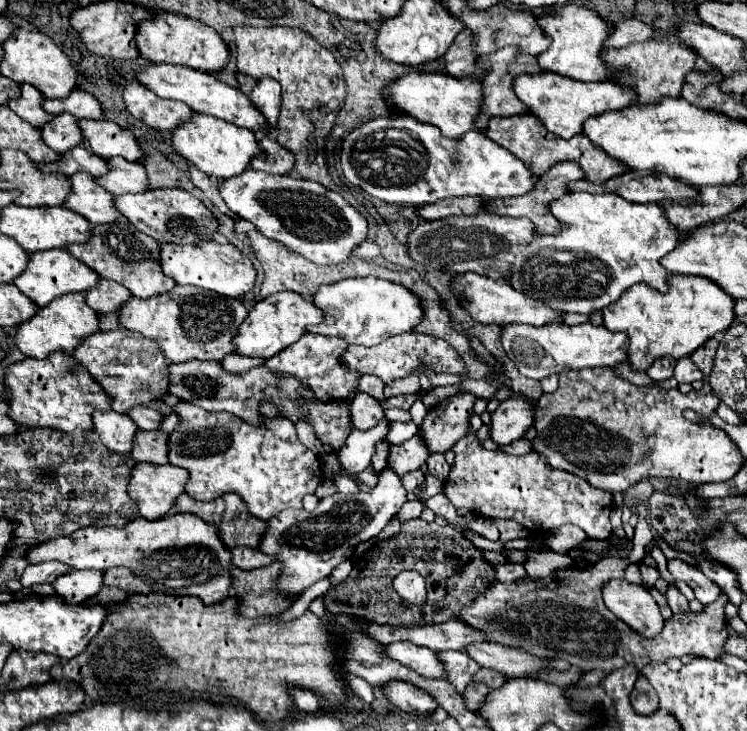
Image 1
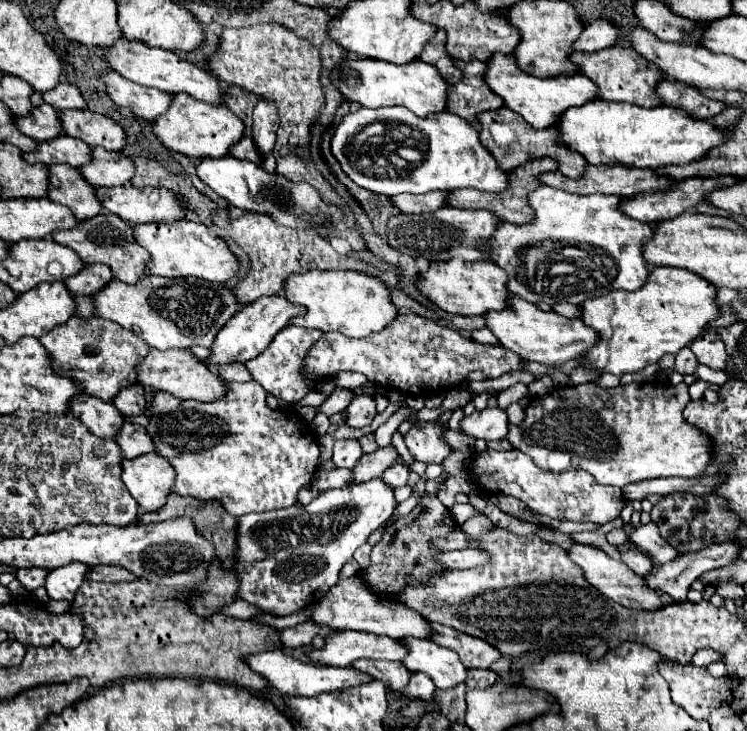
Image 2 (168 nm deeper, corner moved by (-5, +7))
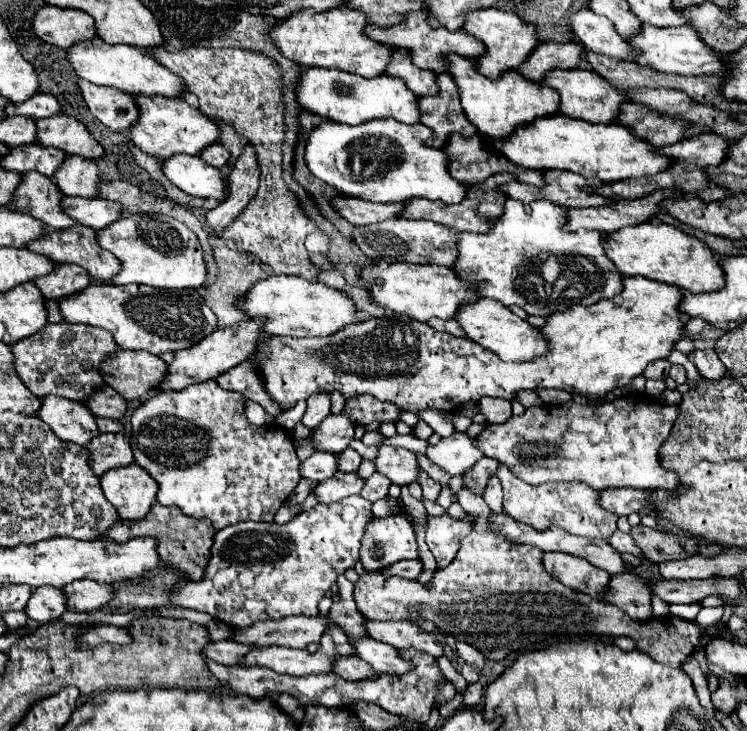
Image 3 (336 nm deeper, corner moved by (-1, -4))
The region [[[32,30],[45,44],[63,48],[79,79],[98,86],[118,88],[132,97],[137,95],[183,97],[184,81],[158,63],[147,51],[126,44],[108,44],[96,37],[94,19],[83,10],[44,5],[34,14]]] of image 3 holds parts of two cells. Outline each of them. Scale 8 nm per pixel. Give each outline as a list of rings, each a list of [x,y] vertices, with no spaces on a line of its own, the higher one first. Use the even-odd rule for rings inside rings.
[[[44,5],[34,14],[32,30],[45,44],[68,50],[83,40],[94,39],[94,19],[83,10]]]
[[[99,37],[83,40],[65,50],[65,56],[79,79],[98,86],[118,88],[132,97],[137,95],[183,97],[184,81],[158,63],[147,51],[126,44],[108,44]]]

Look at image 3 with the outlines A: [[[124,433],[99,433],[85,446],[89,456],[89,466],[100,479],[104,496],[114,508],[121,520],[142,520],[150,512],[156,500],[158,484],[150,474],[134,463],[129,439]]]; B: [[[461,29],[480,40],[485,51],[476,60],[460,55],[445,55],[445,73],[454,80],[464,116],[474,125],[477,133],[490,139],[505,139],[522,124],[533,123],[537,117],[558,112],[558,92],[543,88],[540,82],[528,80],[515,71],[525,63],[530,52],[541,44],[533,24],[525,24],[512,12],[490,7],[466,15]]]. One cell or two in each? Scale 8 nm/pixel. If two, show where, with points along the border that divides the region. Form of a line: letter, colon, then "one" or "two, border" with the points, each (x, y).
A: two, border (133, 463), (110, 468), (99, 477)
B: two, border (476, 60), (476, 69), (483, 75), (494, 79), (505, 70), (514, 71)

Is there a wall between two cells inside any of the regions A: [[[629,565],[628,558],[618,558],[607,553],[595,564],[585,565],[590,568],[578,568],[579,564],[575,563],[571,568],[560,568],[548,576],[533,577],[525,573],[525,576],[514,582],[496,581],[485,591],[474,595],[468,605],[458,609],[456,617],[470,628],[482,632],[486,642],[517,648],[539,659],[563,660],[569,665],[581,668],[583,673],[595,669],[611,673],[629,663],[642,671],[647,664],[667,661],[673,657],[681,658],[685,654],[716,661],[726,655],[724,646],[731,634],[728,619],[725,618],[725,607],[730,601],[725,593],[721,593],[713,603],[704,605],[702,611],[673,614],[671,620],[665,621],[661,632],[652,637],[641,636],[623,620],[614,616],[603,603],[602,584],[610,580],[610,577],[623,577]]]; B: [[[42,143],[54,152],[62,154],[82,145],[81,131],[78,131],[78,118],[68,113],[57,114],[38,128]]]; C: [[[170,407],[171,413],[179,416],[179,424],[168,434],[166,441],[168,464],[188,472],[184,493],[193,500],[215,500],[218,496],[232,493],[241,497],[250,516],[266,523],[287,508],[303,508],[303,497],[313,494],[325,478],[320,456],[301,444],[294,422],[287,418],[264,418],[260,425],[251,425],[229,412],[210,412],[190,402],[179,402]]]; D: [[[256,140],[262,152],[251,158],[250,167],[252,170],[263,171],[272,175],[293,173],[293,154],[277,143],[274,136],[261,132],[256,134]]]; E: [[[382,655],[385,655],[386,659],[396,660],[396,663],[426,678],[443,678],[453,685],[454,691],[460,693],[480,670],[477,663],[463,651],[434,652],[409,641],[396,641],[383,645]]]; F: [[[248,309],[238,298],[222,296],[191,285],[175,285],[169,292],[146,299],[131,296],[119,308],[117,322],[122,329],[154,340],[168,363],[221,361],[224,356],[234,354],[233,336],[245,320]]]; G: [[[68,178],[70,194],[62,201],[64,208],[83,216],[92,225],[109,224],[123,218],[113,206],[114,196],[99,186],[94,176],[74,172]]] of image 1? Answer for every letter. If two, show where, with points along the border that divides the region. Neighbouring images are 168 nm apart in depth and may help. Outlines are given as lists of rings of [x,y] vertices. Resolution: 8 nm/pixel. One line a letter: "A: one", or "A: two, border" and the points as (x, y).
A: one
B: one
C: one
D: one
E: two, border (436, 652), (435, 654), (437, 661), (441, 665), (443, 677)
F: one
G: one

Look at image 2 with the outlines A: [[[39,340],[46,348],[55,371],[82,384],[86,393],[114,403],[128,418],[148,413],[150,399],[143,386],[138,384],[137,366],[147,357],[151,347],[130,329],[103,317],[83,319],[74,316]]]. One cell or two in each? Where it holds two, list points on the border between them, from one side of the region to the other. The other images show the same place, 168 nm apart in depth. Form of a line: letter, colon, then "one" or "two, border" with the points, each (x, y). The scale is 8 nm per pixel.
A: two, border (137, 384), (125, 386), (110, 401)

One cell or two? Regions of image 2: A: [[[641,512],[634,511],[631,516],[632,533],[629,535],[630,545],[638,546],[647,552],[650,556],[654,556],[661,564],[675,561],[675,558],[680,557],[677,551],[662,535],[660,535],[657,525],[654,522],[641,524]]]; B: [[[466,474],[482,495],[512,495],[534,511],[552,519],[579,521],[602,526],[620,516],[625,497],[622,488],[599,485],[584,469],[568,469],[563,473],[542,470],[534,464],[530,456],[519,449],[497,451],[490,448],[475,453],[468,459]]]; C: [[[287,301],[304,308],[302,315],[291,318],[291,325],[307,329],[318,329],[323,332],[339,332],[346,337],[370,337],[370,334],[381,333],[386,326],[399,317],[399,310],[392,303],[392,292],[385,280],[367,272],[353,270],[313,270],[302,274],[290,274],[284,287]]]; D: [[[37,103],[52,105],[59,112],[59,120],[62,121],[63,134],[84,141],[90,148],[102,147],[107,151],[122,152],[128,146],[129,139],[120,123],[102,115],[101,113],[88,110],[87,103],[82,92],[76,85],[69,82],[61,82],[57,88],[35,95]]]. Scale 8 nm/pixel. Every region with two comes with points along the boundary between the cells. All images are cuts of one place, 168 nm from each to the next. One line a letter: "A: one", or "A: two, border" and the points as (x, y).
A: one
B: one
C: one
D: two, border (86, 108), (72, 109), (58, 111)

